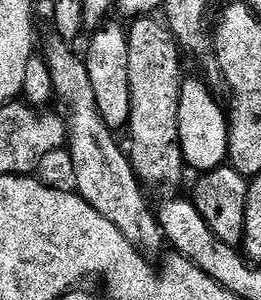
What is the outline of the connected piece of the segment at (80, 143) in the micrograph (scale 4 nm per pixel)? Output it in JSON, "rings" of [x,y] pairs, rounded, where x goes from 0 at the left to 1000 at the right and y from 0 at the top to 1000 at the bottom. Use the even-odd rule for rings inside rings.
{"rings":[[[195,123],[180,160],[157,170],[188,217],[188,243],[203,257],[203,283],[222,340],[257,353],[257,483],[272,503],[272,570],[287,580],[284,633],[402,737],[433,737],[464,777],[479,777],[487,800],[513,823],[594,857],[621,823],[632,823],[625,770],[609,760],[609,733],[586,690],[563,680],[548,653],[552,613],[533,607],[502,547],[490,507],[456,493],[441,467],[444,440],[387,403],[387,377],[372,377],[372,323],[356,323],[356,283],[341,270],[341,230],[322,187],[287,173],[276,147],[245,130]],[[272,380],[272,383],[268,383]]]}

